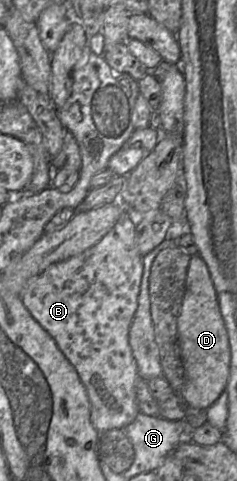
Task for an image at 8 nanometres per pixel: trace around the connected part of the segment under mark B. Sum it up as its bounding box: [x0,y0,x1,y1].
[20,212,143,434]

